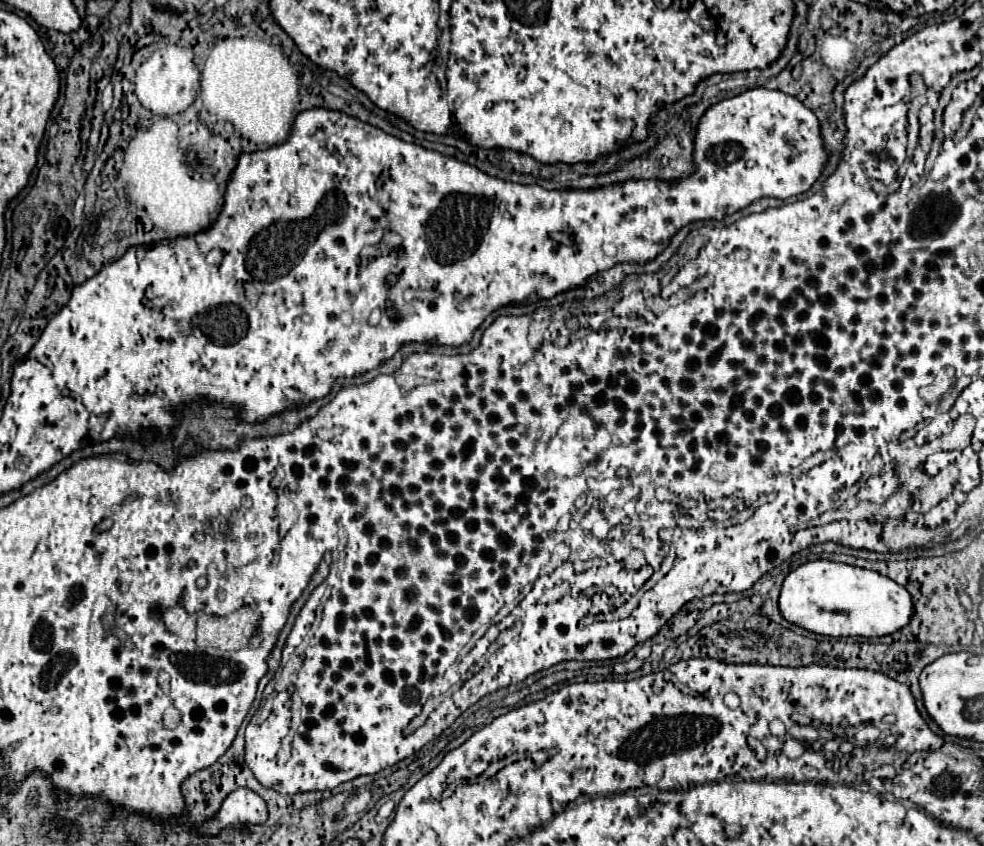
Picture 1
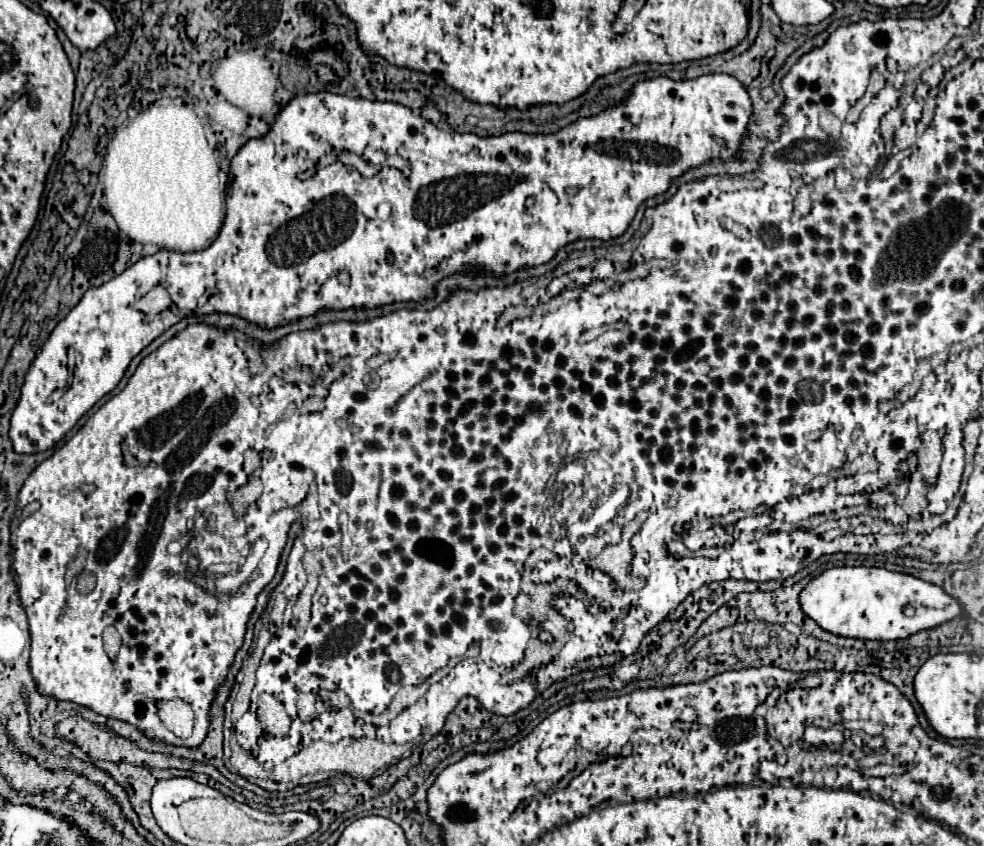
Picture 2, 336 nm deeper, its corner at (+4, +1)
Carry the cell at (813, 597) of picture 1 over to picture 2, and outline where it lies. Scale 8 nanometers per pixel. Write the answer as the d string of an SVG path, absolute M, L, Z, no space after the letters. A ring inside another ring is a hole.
M842 566L842 568L824 570L820 576L812 578L806 584L806 588L800 592L800 606L802 606L802 612L808 618L812 618L822 630L836 636L860 638L860 640L902 640L920 630L940 626L962 614L958 600L948 596L940 586L914 578L910 574L890 572L884 568L866 568L866 566L860 566L860 568Z

